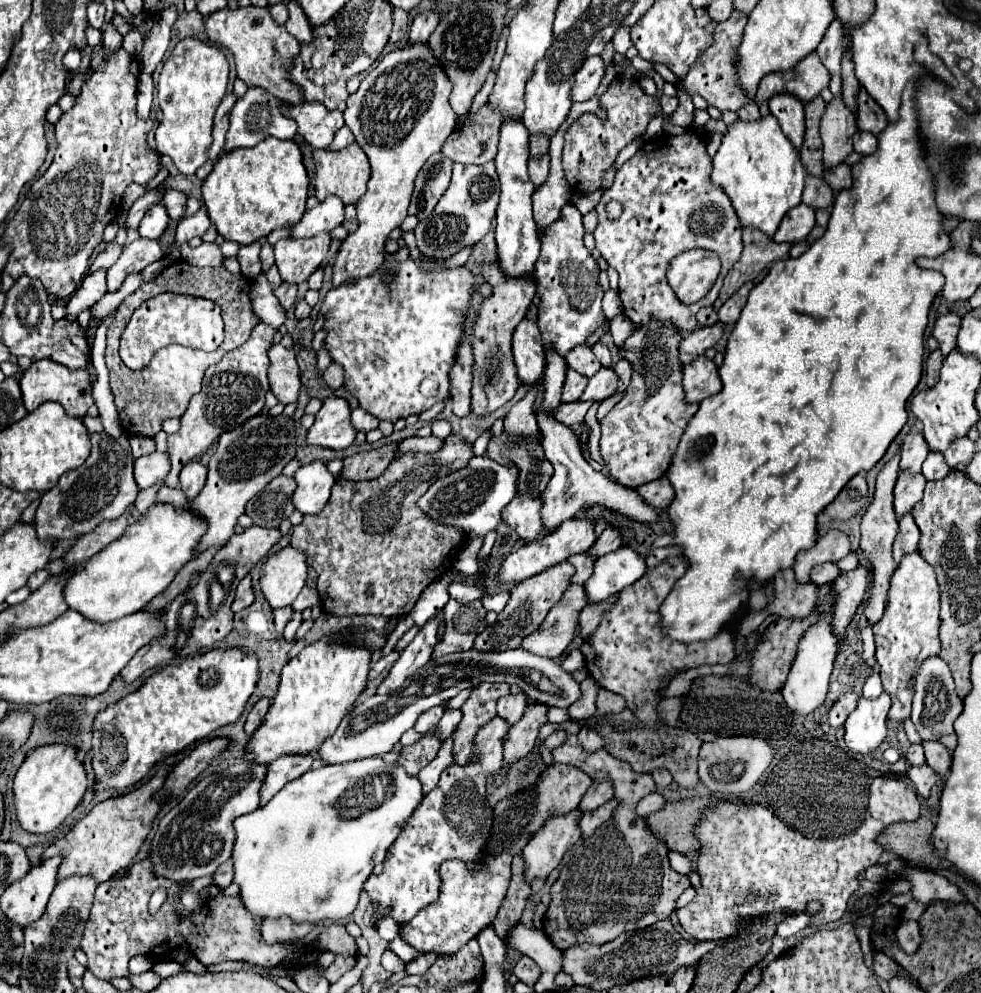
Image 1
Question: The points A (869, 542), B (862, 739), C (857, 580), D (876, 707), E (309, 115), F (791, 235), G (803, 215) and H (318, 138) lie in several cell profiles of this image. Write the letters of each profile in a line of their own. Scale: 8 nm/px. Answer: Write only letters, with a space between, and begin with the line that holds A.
A
B D
C
E H
F G

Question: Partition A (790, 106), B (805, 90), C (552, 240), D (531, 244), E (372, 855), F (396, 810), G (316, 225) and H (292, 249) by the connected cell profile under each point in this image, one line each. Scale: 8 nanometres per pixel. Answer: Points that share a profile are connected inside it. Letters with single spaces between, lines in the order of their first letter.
A
B
C
D
E F
G
H

